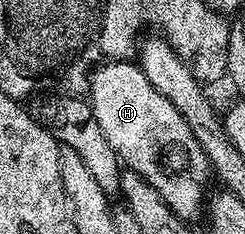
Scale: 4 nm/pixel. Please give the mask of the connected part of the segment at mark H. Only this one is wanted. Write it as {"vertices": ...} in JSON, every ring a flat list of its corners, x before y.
{"vertices":[[107,60,102,64,94,67,93,73,89,78,89,86,91,82,91,95,89,95,89,101,91,104,91,111,93,116,97,120,97,124,101,126,101,132,105,134,105,140,109,140,109,148,113,148,113,152,119,155,120,163,126,169,137,172,143,177,149,185,153,188,157,188,157,192,165,200,165,204,170,210,179,215,180,217,187,218,188,215,193,213,198,208,198,202,191,198,191,181,195,182,207,182,213,178,213,167,210,160,207,158,206,152,201,148,201,144,195,138,195,132,191,126,184,120,183,115,180,114,177,108,173,108,173,104,169,104,169,100,165,100,165,96,161,96,161,92,157,92,157,88,153,88,153,84,149,84,149,80,143,75,142,70,138,65,131,60]]}

